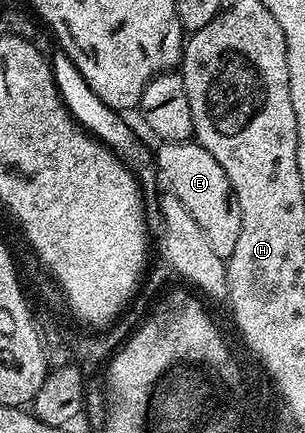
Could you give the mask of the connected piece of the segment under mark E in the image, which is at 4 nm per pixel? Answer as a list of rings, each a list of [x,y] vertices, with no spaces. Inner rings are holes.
[[[195,140],[161,141],[159,145],[154,150],[159,177],[168,181],[167,189],[178,196],[186,212],[194,216],[198,228],[202,228],[206,241],[214,247],[217,256],[226,260],[238,245],[238,232],[242,232],[242,212],[230,180],[226,172],[222,172],[222,164],[218,164],[218,160],[214,160],[214,156],[210,156],[210,152],[206,152],[206,148],[202,148]]]

